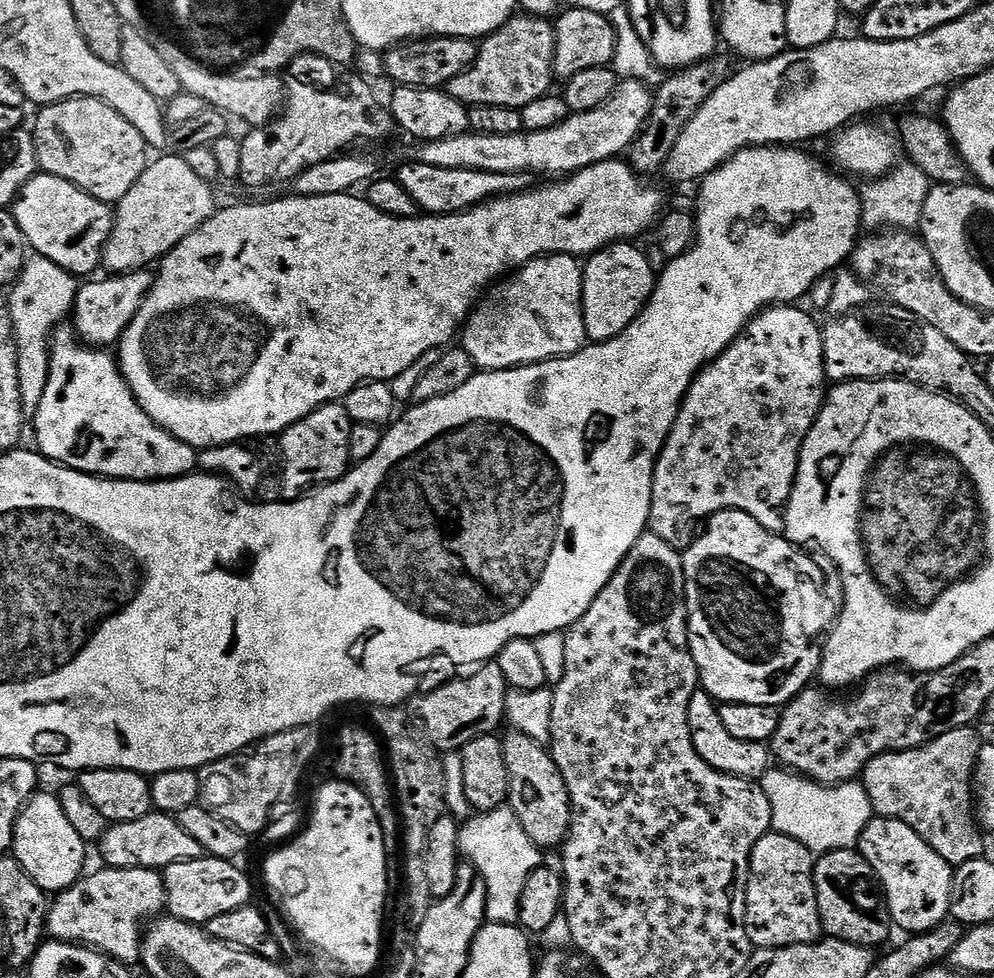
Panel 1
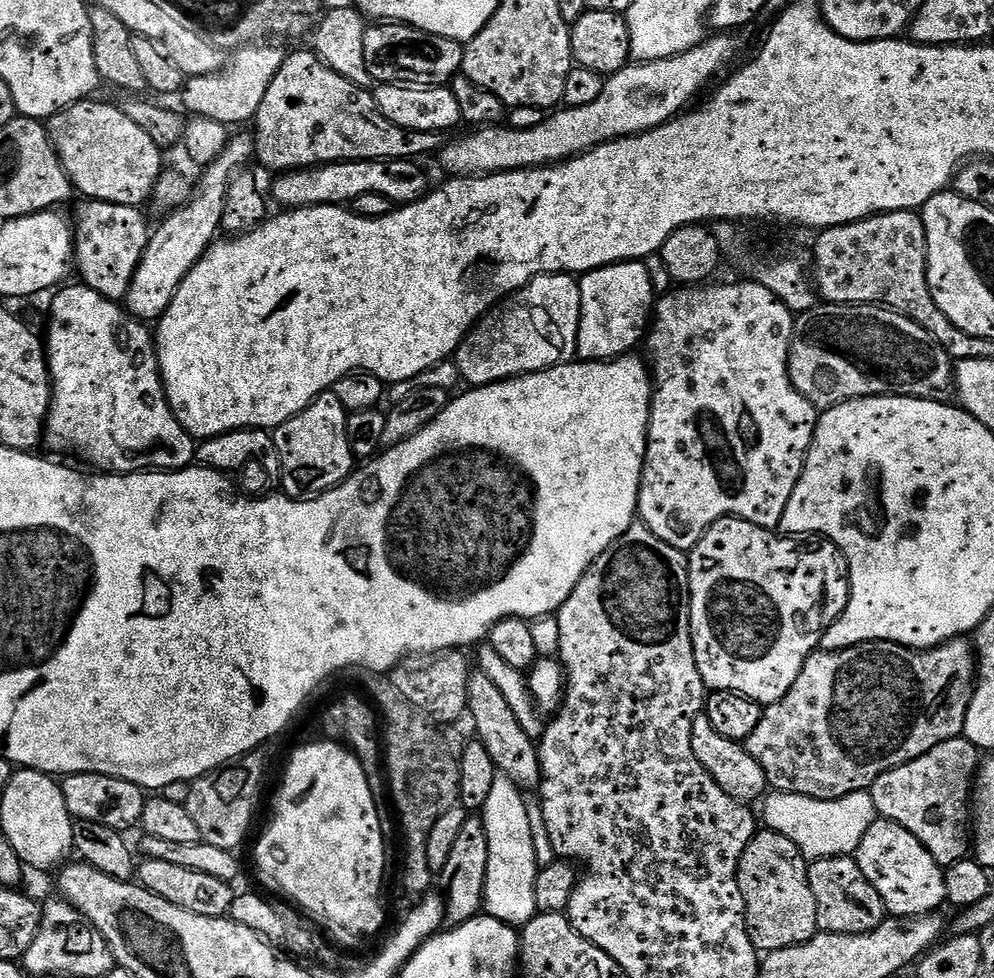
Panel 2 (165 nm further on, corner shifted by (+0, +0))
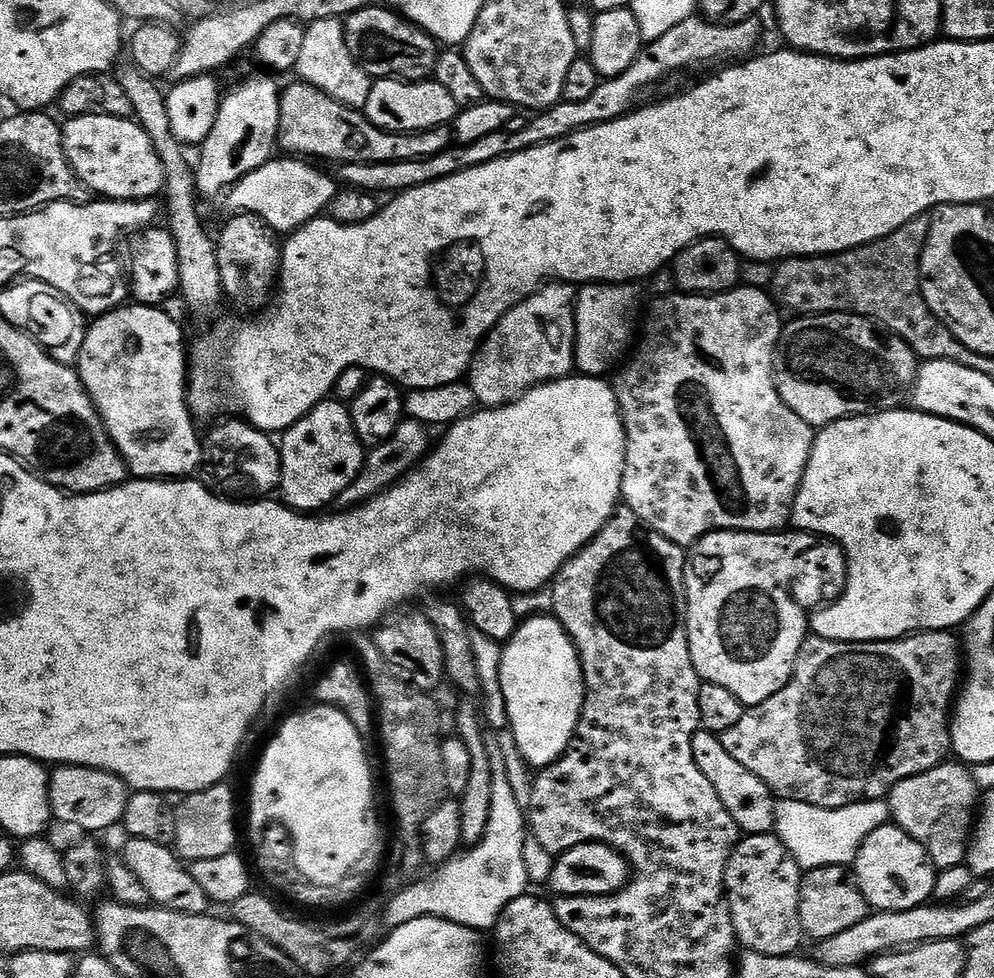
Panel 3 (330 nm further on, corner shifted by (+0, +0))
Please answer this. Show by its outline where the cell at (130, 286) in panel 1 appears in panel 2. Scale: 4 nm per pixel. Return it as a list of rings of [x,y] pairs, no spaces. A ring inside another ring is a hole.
[[[251,135],[229,139],[228,145],[203,169],[200,181],[195,181],[192,194],[183,205],[171,209],[160,225],[148,237],[148,245],[142,254],[142,262],[132,279],[126,307],[138,320],[159,321],[165,310],[174,302],[178,286],[194,270],[194,266],[206,254],[206,250],[217,239],[223,222],[223,207],[226,206],[227,187],[236,172],[247,165],[254,156],[254,140]]]

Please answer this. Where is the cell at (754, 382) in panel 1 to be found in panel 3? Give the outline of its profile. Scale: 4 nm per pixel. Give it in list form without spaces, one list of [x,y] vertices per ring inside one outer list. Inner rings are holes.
[[[737,286],[717,296],[673,294],[653,299],[652,309],[649,312],[647,309],[646,319],[642,324],[642,335],[630,359],[619,369],[620,377],[614,380],[620,417],[624,419],[624,433],[626,434],[626,462],[620,487],[623,503],[630,510],[634,510],[634,514],[638,514],[638,518],[646,527],[681,546],[691,546],[709,532],[721,530],[778,532],[787,529],[792,518],[792,507],[796,501],[800,483],[804,481],[804,471],[812,453],[813,428],[806,422],[802,422],[802,418],[798,418],[798,414],[794,414],[794,410],[790,410],[786,402],[782,402],[782,394],[778,394],[774,382],[772,357],[776,350],[776,343],[780,340],[781,309],[767,291],[764,293],[760,288],[744,287]]]

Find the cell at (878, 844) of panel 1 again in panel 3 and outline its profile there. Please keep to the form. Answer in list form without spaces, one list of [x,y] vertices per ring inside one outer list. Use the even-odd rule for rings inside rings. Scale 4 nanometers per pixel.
[[[892,822],[883,824],[862,842],[854,865],[856,883],[860,885],[866,902],[878,912],[923,908],[933,899],[937,871],[923,846]]]

